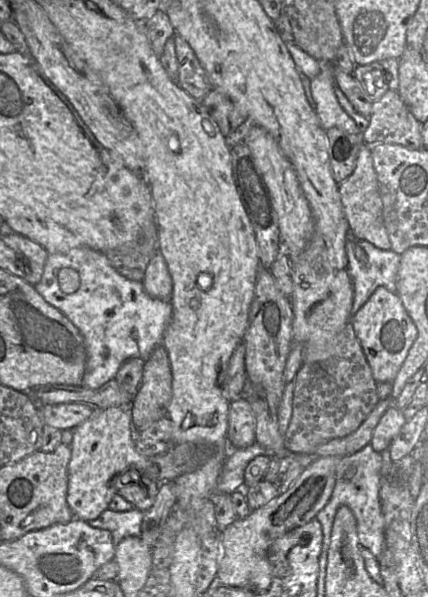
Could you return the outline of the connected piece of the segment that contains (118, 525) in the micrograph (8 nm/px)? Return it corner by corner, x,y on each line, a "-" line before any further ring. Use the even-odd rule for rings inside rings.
107,508
99,517
89,521
92,527
106,529
112,533
113,543
117,547
119,542
127,536
139,536
143,511
132,508
129,511
114,511

